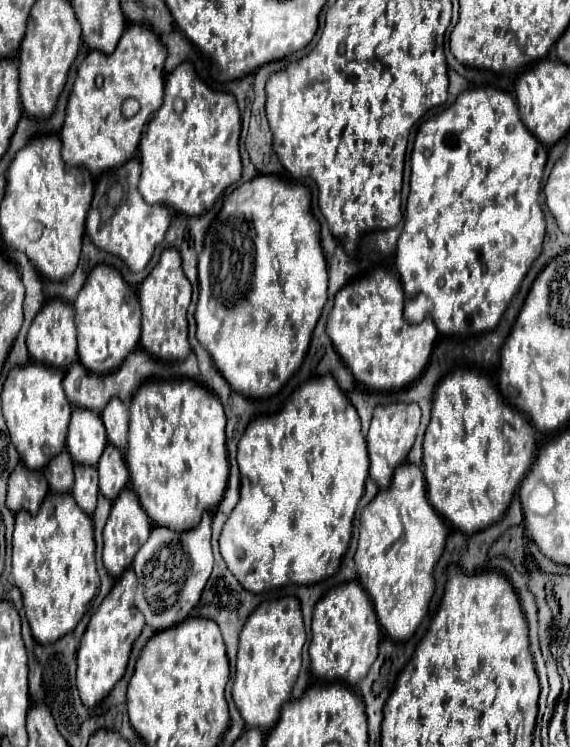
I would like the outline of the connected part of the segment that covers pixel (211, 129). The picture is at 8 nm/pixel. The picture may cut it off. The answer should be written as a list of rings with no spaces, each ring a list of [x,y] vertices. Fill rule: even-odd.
[[[186,61],[166,77],[162,107],[152,115],[140,141],[140,193],[150,205],[170,205],[176,213],[196,217],[212,209],[228,185],[240,179],[240,113],[232,93],[208,87]],[[174,99],[184,99],[184,111],[174,111]]]

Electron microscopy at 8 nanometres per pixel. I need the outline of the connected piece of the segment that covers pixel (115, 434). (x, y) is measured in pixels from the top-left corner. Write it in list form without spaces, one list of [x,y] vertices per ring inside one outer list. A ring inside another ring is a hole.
[[[118,399],[110,401],[108,407],[102,411],[102,421],[106,427],[108,443],[124,449],[128,441],[128,405]]]

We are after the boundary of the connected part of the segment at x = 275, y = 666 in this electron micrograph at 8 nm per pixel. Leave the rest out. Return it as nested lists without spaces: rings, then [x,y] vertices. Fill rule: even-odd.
[[[296,597],[264,601],[248,617],[240,635],[236,679],[232,687],[232,697],[246,721],[246,727],[258,725],[258,729],[268,731],[278,723],[282,705],[290,699],[302,665],[304,641],[304,621]]]

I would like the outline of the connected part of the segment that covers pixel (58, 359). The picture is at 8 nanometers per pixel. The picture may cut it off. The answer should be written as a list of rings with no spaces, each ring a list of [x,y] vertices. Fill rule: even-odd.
[[[60,299],[48,301],[34,317],[28,337],[26,337],[26,345],[34,361],[42,361],[42,365],[54,365],[54,369],[68,369],[78,359],[74,307]]]

